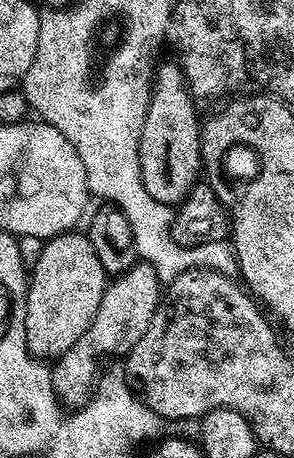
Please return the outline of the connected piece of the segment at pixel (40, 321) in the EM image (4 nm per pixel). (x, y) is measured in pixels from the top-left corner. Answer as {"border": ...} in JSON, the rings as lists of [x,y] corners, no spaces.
{"border":[[[66,231],[49,239],[36,264],[30,268],[28,293],[24,296],[26,346],[31,356],[45,362],[66,354],[66,350],[90,330],[90,322],[94,322],[102,294],[110,283],[94,246],[90,246],[83,231],[78,231]]]}

